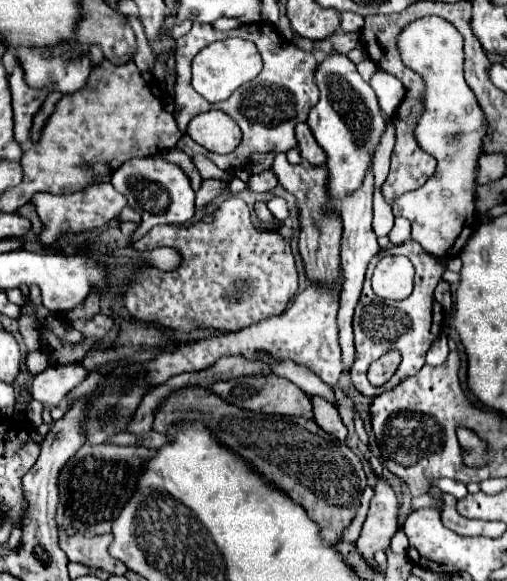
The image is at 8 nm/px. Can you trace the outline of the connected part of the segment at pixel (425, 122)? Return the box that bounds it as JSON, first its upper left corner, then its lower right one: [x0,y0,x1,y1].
[393,17,487,259]

